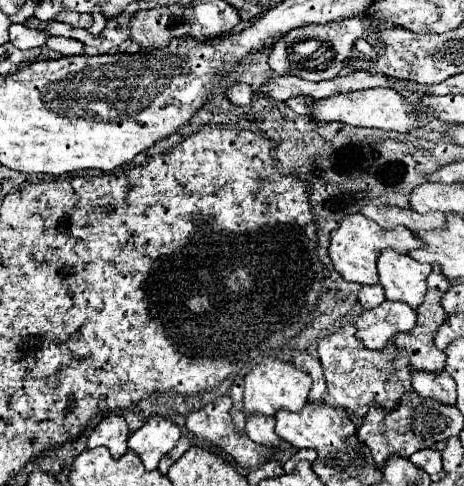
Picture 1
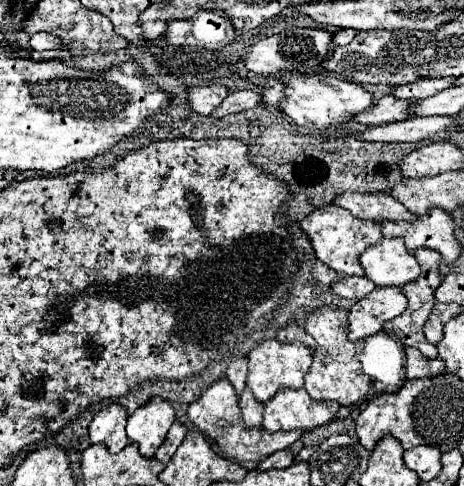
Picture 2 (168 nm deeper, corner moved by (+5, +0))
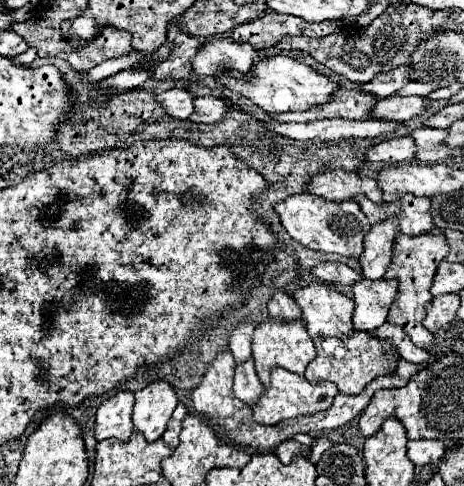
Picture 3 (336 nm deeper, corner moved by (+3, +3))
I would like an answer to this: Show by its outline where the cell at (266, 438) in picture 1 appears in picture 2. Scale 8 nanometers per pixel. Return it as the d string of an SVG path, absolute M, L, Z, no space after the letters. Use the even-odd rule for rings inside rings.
M245 386L245 390L241 392L239 396L239 406L241 406L241 412L243 412L243 420L245 420L245 426L247 428L255 428L255 426L261 426L261 420L263 420L263 408L265 404L255 400L251 390Z

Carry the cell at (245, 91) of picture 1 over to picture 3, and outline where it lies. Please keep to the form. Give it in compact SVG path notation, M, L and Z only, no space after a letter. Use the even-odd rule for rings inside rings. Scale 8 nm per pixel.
M169 89L165 93L159 93L157 101L161 101L165 111L175 119L189 119L195 109L195 97L187 89Z

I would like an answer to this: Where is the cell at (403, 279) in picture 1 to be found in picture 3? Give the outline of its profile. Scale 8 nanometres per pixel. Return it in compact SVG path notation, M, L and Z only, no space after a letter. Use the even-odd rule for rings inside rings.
M389 217L377 225L371 227L371 231L365 235L365 249L359 257L361 273L371 279L383 279L393 257L393 245L399 235L399 219Z

